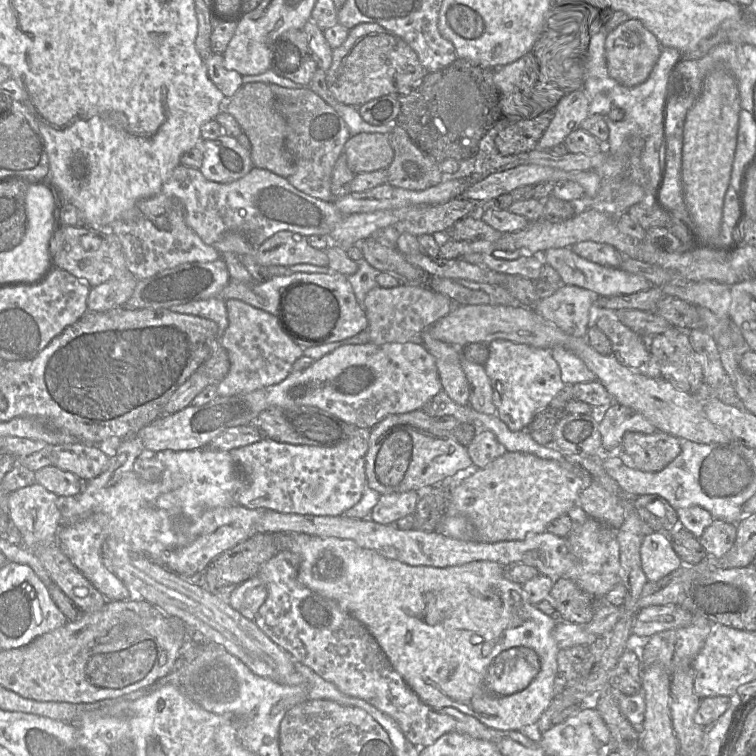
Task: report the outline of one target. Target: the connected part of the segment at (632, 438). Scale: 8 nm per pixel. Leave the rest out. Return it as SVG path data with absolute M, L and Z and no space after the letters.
M626 432L615 455L627 467L658 472L675 460L681 451L681 440L671 434Z

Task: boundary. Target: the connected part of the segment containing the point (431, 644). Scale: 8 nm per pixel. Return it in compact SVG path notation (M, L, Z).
M293 534L291 552L300 557L297 573L298 582L314 592L334 601L343 610L359 620L374 636L393 668L416 693L419 699L432 707L454 707L462 713L477 718L484 725L498 730L529 731L535 728L542 714L555 698L555 677L558 670L557 655L560 650L553 636L558 620L541 612L532 604L522 585L508 580L503 574L503 565L491 561L474 561L458 566L432 567L411 566L397 560L385 558L374 550L360 547L350 539L318 537L314 535Z

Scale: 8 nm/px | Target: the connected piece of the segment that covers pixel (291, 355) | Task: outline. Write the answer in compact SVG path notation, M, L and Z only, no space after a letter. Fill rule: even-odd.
M238 299L225 301L229 323L221 336L221 344L227 350L230 360L230 369L226 377L217 384L218 395L226 397L240 393L248 393L280 383L292 372L294 362L304 355L304 349L294 343L283 332L277 318L272 314Z

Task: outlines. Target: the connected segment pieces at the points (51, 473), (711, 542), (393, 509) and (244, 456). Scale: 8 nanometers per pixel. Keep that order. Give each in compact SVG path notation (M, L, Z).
M51 465L35 472L37 484L42 485L48 491L54 493L59 498L68 498L78 494L84 481L69 471Z
M714 520L699 538L707 555L722 557L734 545L737 538L737 523Z
M408 491L381 495L373 507L369 519L383 525L394 524L398 519L414 514L420 499L420 491Z
M358 428L347 442L334 447L294 445L264 437L260 441L229 451L236 464L241 487L236 504L250 509L274 510L314 516L340 516L356 505L366 486L365 458L370 429Z

